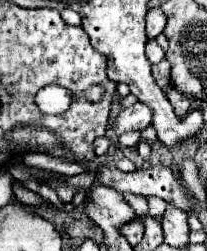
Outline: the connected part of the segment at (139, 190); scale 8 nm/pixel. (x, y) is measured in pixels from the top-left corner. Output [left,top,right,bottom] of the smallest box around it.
[87,165,191,211]

